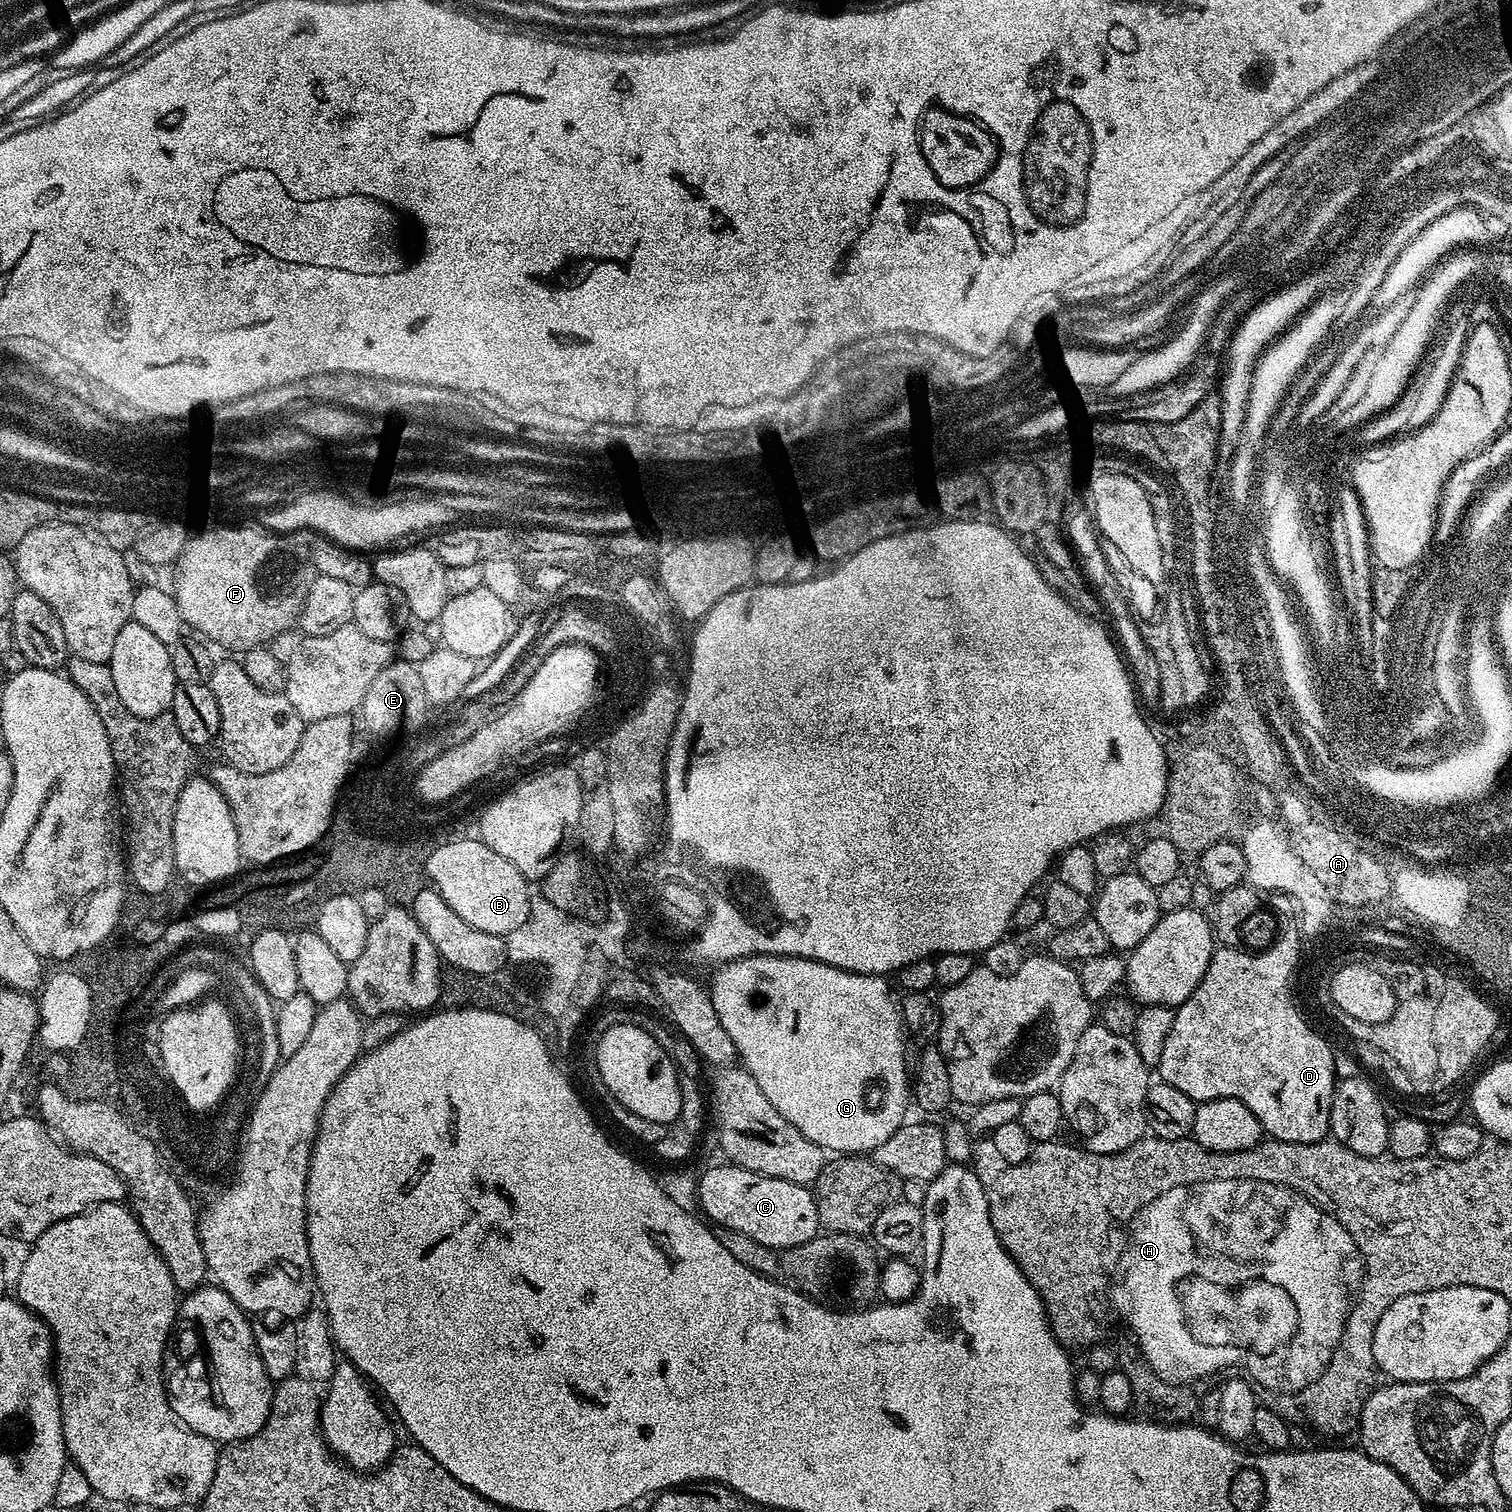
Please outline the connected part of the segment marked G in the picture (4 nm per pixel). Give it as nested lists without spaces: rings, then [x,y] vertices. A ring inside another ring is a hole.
[[[747,956],[729,960],[713,972],[716,973],[712,976],[712,984],[710,983],[710,995],[714,1011],[718,1014],[718,1022],[722,1022],[726,1034],[730,1034],[730,1042],[734,1042],[739,1063],[752,1075],[754,1082],[758,1082],[758,1087],[762,1089],[762,1094],[766,1094],[770,1106],[774,1106],[774,1110],[778,1110],[778,1114],[786,1118],[786,1122],[802,1130],[802,1134],[806,1134],[810,1142],[832,1154],[870,1154],[905,1123],[904,1111],[908,1104],[910,1108],[910,1072],[909,1069],[908,1072],[904,1069],[906,1032],[902,1027],[897,1001],[892,1001],[892,996],[888,993],[889,981],[885,977],[847,972],[826,962],[797,956]]]

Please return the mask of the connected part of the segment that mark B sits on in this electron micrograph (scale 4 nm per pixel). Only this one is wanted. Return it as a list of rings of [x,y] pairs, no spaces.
[[[483,842],[477,844],[451,843],[441,846],[430,855],[424,866],[431,887],[450,902],[455,910],[470,926],[477,930],[486,930],[486,934],[494,934],[505,938],[511,932],[519,933],[528,916],[532,913],[533,893],[528,893],[529,881],[502,854],[494,854],[490,846]]]

